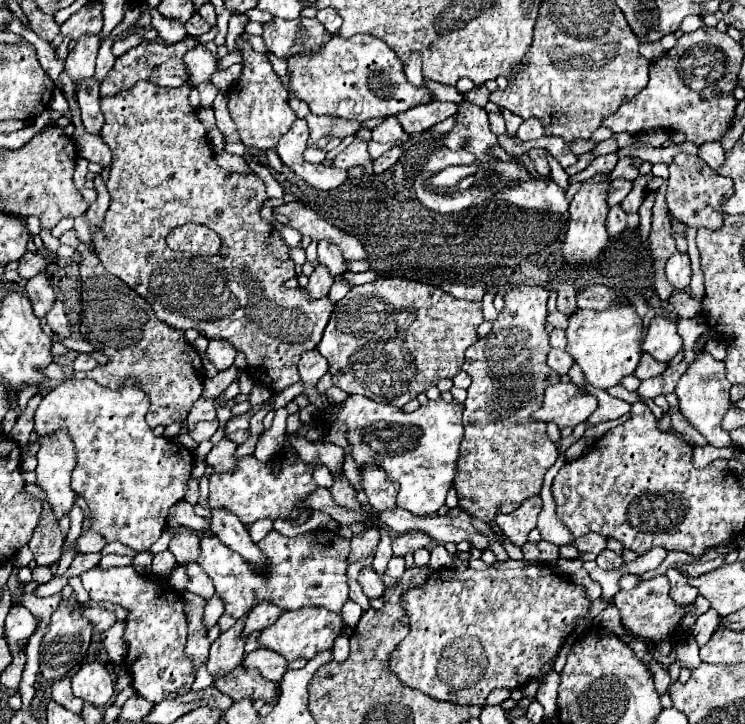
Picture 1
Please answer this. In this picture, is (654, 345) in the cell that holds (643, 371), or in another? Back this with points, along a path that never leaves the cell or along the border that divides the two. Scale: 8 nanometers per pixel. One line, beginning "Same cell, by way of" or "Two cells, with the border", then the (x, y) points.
Two cells, with the border (643, 353), (648, 353), (650, 356), (653, 356), (654, 360), (657, 360), (658, 362), (666, 363)

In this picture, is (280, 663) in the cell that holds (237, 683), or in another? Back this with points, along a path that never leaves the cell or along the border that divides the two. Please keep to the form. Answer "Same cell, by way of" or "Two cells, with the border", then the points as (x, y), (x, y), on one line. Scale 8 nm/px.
Two cells, with the border (240, 665), (242, 666), (242, 668), (245, 668), (246, 670), (257, 670), (266, 680), (280, 684)

